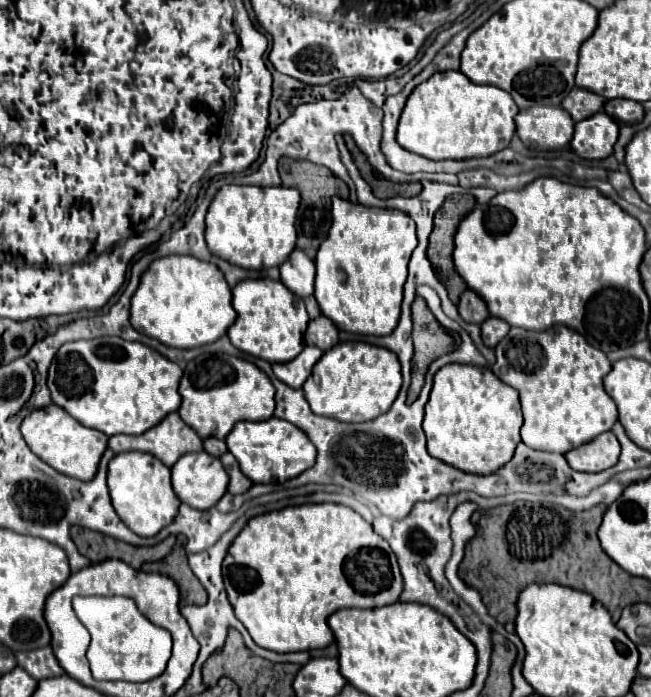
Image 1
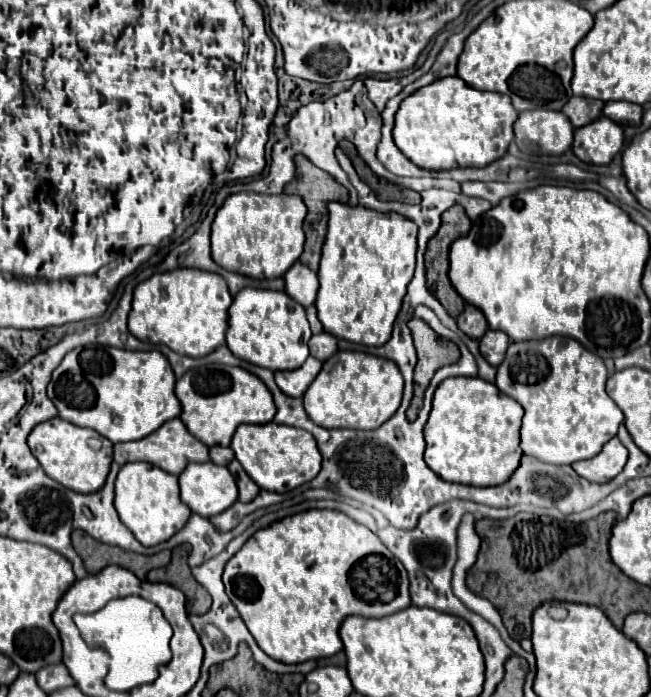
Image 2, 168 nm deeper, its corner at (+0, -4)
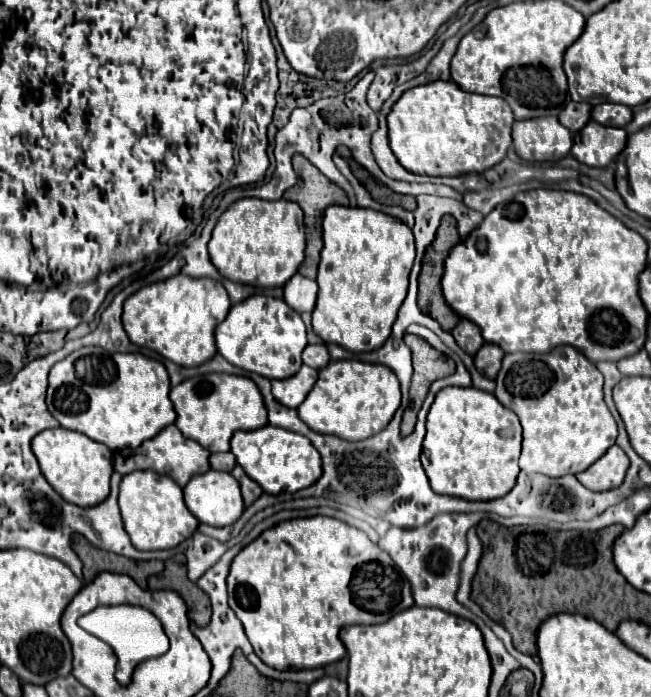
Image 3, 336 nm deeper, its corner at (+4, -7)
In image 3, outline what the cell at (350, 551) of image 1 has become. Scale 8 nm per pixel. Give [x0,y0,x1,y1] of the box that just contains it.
[228,515,414,671]

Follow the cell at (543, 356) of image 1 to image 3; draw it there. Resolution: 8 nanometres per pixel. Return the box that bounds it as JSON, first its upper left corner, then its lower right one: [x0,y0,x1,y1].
[496,345,618,477]

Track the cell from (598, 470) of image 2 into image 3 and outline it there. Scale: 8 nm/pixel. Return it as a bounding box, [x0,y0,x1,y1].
[576,445,630,491]

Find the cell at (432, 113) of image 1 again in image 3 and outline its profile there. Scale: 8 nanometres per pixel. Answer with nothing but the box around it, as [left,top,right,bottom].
[388,81,512,177]

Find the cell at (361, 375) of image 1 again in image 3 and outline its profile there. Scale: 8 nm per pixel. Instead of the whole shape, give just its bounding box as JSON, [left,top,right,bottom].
[298,361,400,441]

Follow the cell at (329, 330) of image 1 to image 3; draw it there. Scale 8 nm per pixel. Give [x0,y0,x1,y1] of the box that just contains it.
[302,345,330,369]

